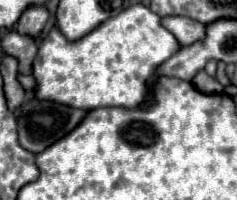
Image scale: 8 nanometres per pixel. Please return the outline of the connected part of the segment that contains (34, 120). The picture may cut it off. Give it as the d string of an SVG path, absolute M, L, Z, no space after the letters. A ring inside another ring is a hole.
M33 97L17 111L19 145L31 153L41 153L69 135L87 113L89 111Z

